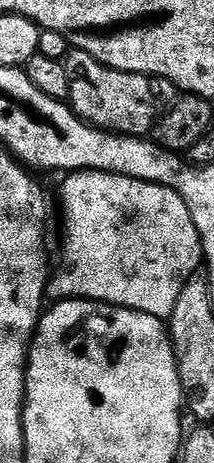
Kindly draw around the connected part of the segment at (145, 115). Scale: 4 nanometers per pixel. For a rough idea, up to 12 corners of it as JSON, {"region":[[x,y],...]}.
{"region":[[65,63],[75,121],[150,145],[181,99],[173,82],[110,68]]}

